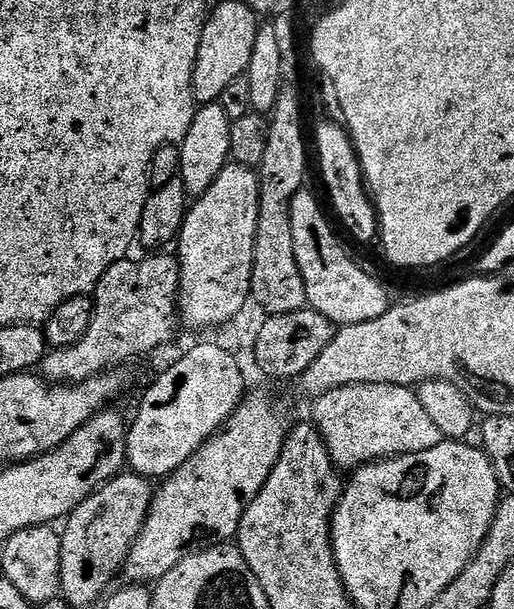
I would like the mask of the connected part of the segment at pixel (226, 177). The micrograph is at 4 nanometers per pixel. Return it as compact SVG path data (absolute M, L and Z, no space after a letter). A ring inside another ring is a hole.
M225 163L214 182L199 193L180 227L178 316L188 328L231 325L252 295L252 267L260 213L260 178L251 167Z

